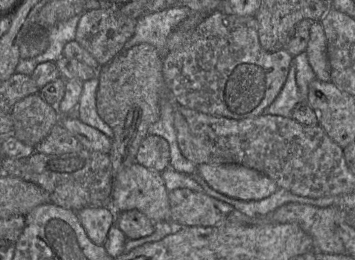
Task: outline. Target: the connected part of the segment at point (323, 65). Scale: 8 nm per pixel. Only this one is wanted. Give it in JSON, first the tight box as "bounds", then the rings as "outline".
{"bounds":[306,22,331,81],"outline":[[[313,22],[310,26],[310,38],[306,48],[306,54],[315,78],[323,81],[331,81],[331,68],[327,55],[327,40],[320,22]]]}

